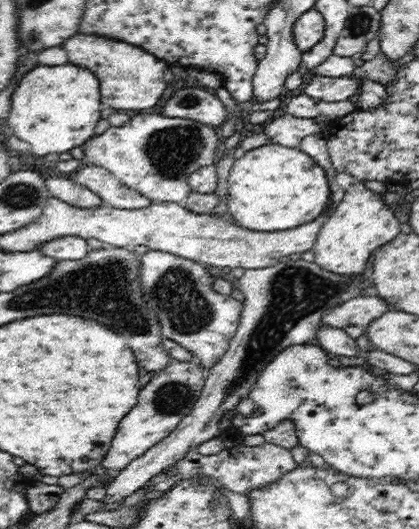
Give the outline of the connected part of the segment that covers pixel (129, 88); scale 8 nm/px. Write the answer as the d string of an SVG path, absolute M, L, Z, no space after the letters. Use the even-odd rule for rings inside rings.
M75 34L63 44L69 62L77 66L89 68L101 82L101 102L119 110L145 110L154 108L163 98L167 82L163 76L169 70L169 65L159 58L145 52L141 47L133 46L125 41L107 39L97 35L85 36Z

